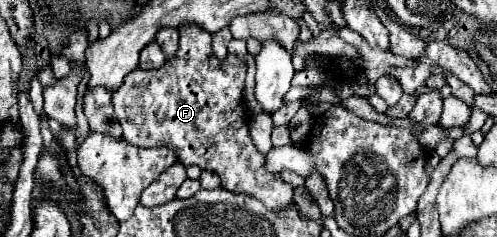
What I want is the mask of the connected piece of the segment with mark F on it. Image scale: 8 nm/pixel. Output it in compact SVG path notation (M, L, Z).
M185 23L179 27L179 49L165 61L163 67L153 71L135 69L125 77L125 83L113 93L113 111L123 127L123 139L137 147L169 147L175 151L177 161L185 167L197 165L203 171L213 171L221 177L221 187L233 193L249 193L263 201L269 209L279 209L293 201L293 187L281 179L281 175L265 169L265 155L257 151L249 137L249 117L243 105L243 81L245 63L227 55L225 59L213 57L211 33L205 33L199 25Z

